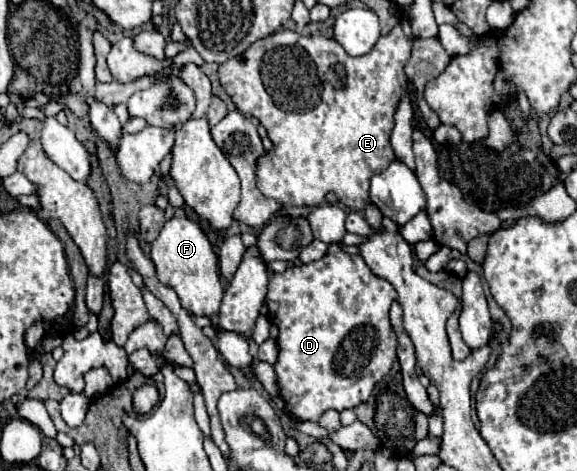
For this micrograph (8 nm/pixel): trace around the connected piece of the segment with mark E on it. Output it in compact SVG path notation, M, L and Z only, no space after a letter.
M401 21L397 25L397 29L393 29L393 33L389 35L383 35L375 49L367 55L361 55L361 57L351 57L345 53L345 49L335 41L335 39L327 39L327 37L303 37L303 35L297 35L295 31L277 31L261 41L255 41L245 53L225 61L223 65L219 65L219 79L221 79L221 85L223 89L231 95L233 103L237 105L237 109L245 115L251 115L251 117L257 117L261 121L261 125L267 129L267 135L273 143L271 151L265 151L265 155L259 157L257 161L257 185L261 189L261 193L269 199L275 199L277 203L281 205L293 205L293 207L317 207L321 203L325 203L325 195L327 193L335 193L337 199L349 207L349 209L365 209L365 205L369 203L369 179L381 171L385 171L393 161L395 161L395 153L393 153L393 147L389 143L389 137L391 137L391 131L393 131L393 115L395 115L395 107L401 99L401 95L407 91L407 75L403 71L405 63L409 61L409 55L411 55L411 43L413 43L413 31L411 31L411 25L407 21Z

